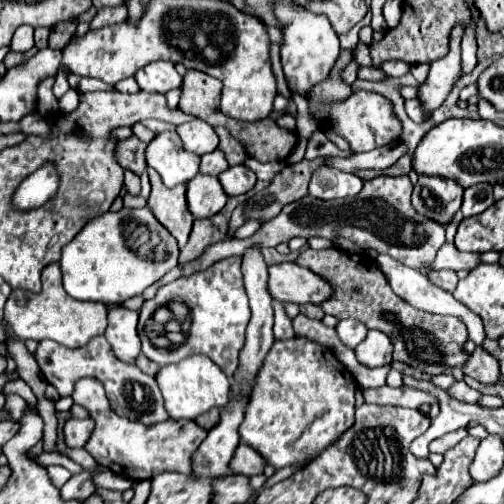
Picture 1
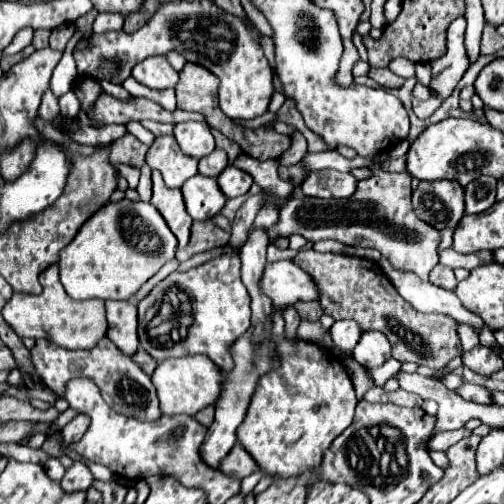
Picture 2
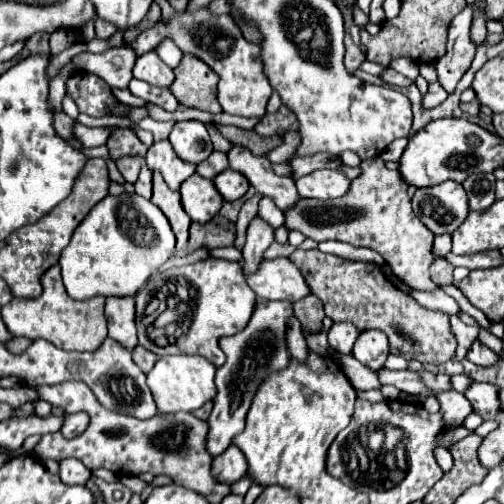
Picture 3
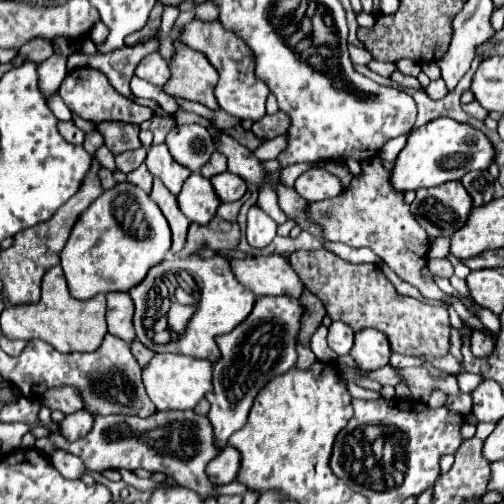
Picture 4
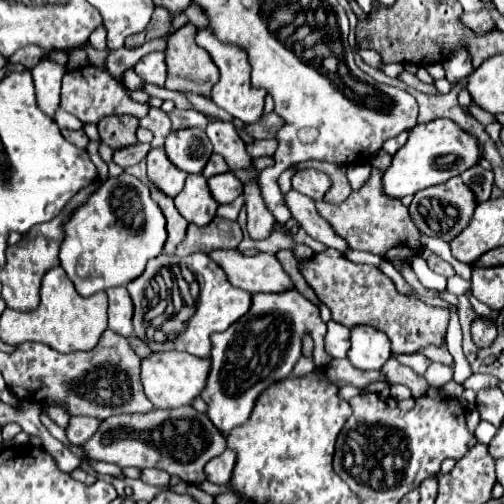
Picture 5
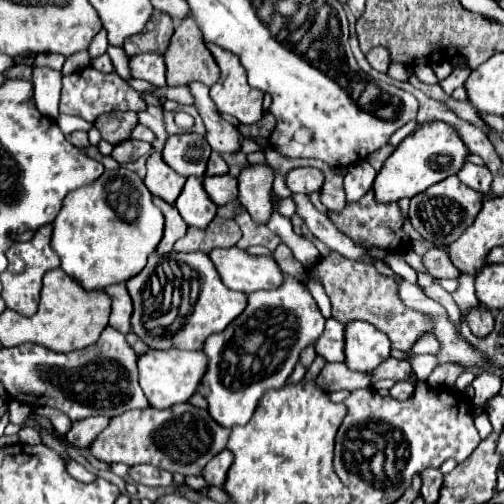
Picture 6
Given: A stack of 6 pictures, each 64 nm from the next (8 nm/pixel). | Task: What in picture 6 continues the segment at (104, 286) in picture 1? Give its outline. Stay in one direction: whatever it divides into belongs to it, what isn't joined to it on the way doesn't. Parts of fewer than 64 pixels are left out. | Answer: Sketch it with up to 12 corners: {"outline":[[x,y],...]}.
{"outline":[[124,166],[70,192],[60,268],[88,292],[126,282],[164,216]]}

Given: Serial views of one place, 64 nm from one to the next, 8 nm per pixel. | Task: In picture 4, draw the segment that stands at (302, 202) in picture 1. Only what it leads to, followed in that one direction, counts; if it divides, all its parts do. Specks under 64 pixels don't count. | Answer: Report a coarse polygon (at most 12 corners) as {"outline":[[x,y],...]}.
{"outline":[[382,160],[360,162],[348,188],[308,204],[324,238],[370,248],[422,296],[454,296],[422,276],[430,238]]}

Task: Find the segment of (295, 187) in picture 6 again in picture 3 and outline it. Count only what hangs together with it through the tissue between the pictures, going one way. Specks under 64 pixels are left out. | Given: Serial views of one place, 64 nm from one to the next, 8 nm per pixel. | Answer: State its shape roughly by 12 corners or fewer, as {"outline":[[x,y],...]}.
{"outline":[[340,170],[296,180],[302,198],[344,196],[352,180]]}

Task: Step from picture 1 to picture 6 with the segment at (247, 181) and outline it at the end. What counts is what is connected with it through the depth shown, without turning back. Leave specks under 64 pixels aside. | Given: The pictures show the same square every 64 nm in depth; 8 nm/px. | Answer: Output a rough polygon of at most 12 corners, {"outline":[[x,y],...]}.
{"outline":[[230,174],[206,176],[210,200],[218,206],[238,198]]}

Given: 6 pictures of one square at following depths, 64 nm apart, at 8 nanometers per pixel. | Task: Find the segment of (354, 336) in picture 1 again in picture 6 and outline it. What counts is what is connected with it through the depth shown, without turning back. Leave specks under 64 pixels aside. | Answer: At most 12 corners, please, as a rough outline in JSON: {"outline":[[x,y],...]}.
{"outline":[[326,320],[316,352],[326,362],[344,362],[344,324]]}

